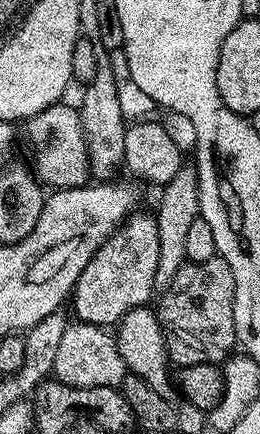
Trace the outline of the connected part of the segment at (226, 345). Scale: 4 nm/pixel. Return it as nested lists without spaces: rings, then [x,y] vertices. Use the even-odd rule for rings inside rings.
[[[221,256],[208,258],[208,262],[182,264],[163,292],[166,293],[156,307],[156,315],[166,334],[166,352],[170,356],[171,365],[183,369],[201,364],[218,364],[235,351],[238,335],[234,325],[234,279],[232,266],[228,266],[228,262],[224,262]]]

